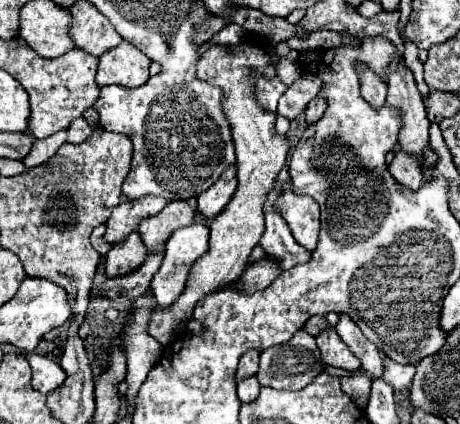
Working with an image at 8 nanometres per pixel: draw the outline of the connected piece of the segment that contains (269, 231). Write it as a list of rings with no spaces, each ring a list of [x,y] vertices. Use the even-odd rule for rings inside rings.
[[[288,165],[282,167],[282,171],[276,177],[274,187],[268,193],[268,199],[264,203],[264,219],[266,219],[266,231],[260,239],[260,245],[264,247],[268,257],[274,257],[280,261],[282,269],[290,269],[298,263],[306,263],[310,261],[312,253],[298,245],[290,233],[290,229],[286,227],[284,219],[280,217],[278,209],[276,209],[276,199],[282,195],[284,185],[290,181],[290,173],[288,173]]]

